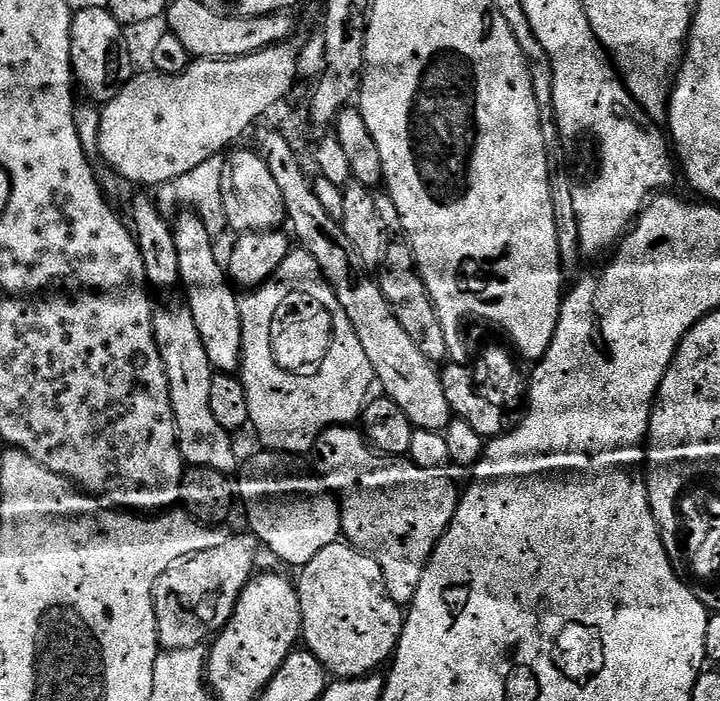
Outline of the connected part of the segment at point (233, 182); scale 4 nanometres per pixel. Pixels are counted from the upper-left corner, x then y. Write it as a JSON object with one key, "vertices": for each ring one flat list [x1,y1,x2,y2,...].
{"vertices":[[259,151,236,152,224,161,222,174,222,206,226,210,228,228,233,233,271,232,285,223,286,213,282,202,282,190,270,174,270,166,260,157]]}

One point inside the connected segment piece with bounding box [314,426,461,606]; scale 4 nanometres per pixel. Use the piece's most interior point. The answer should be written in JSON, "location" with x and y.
{"location":[391,509]}

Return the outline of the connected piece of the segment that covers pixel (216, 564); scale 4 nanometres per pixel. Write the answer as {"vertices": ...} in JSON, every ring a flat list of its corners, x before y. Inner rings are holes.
{"vertices":[[251,534,229,535,210,550,174,562,174,566,158,578,152,601,156,607,161,649,199,648,227,626,242,590,257,571,256,548,258,541]]}

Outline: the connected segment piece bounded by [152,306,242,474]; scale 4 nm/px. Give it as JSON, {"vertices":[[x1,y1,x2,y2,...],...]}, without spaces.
{"vertices":[[186,306,164,308,161,312,159,309,153,315,152,325,156,345,166,366,170,402,176,419,176,437,185,465,235,473,241,467,242,460,236,457,236,448,232,445,233,433,222,430,210,410,210,382,214,369,210,358,206,358,206,346,202,346,202,334,198,334,198,326,194,326,192,312]]}

